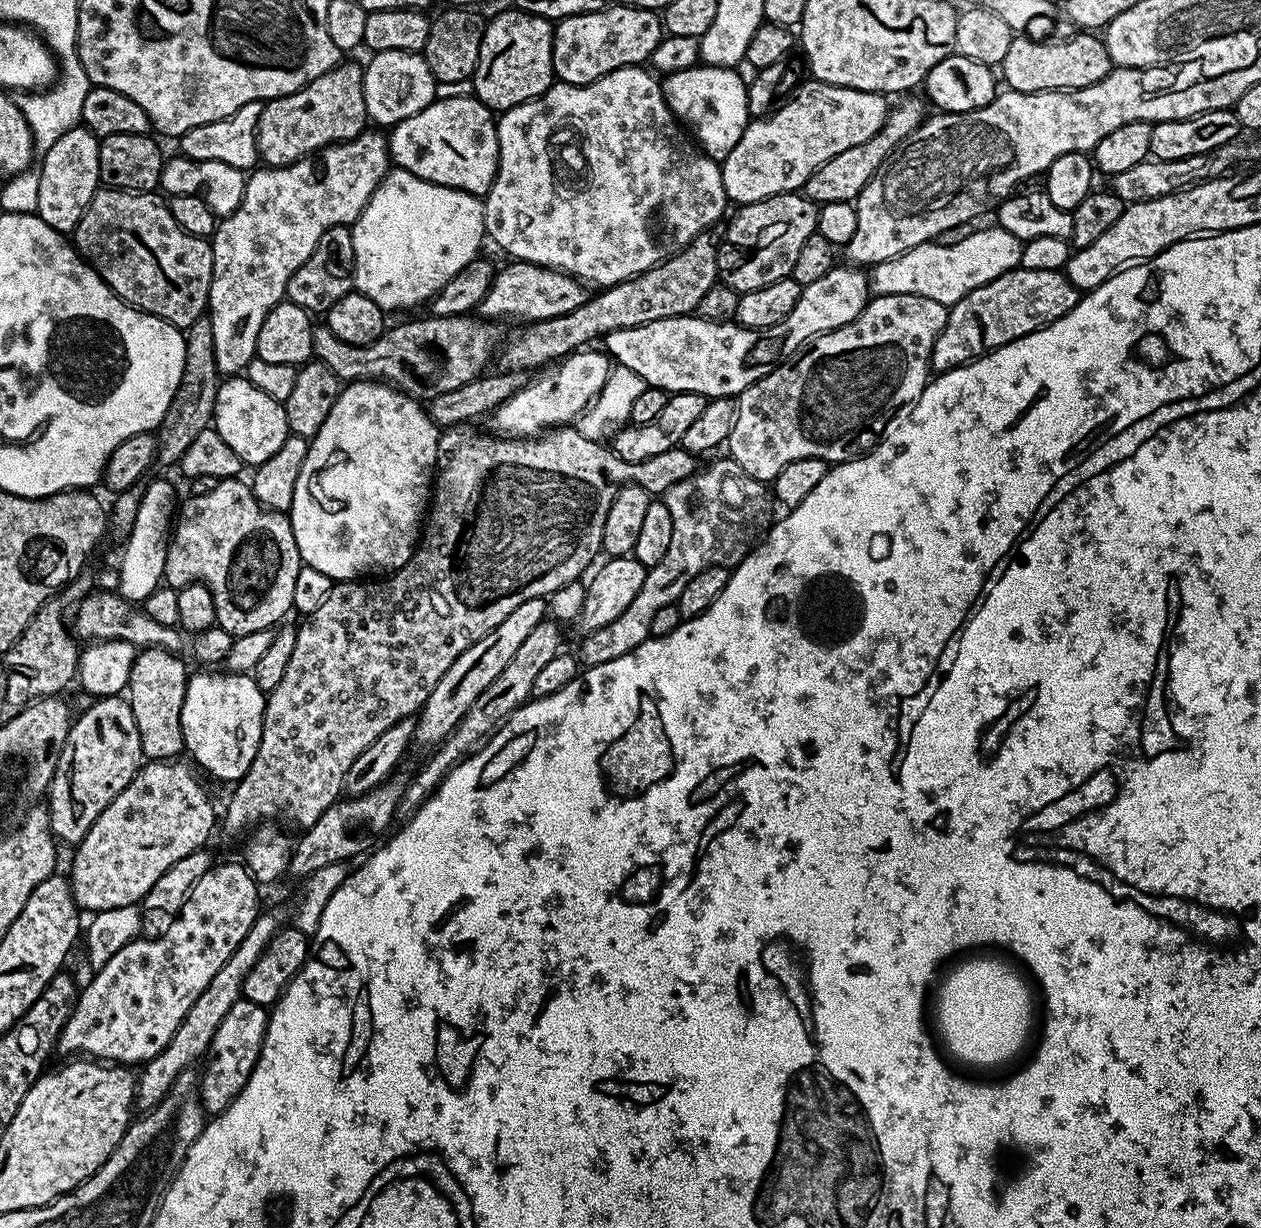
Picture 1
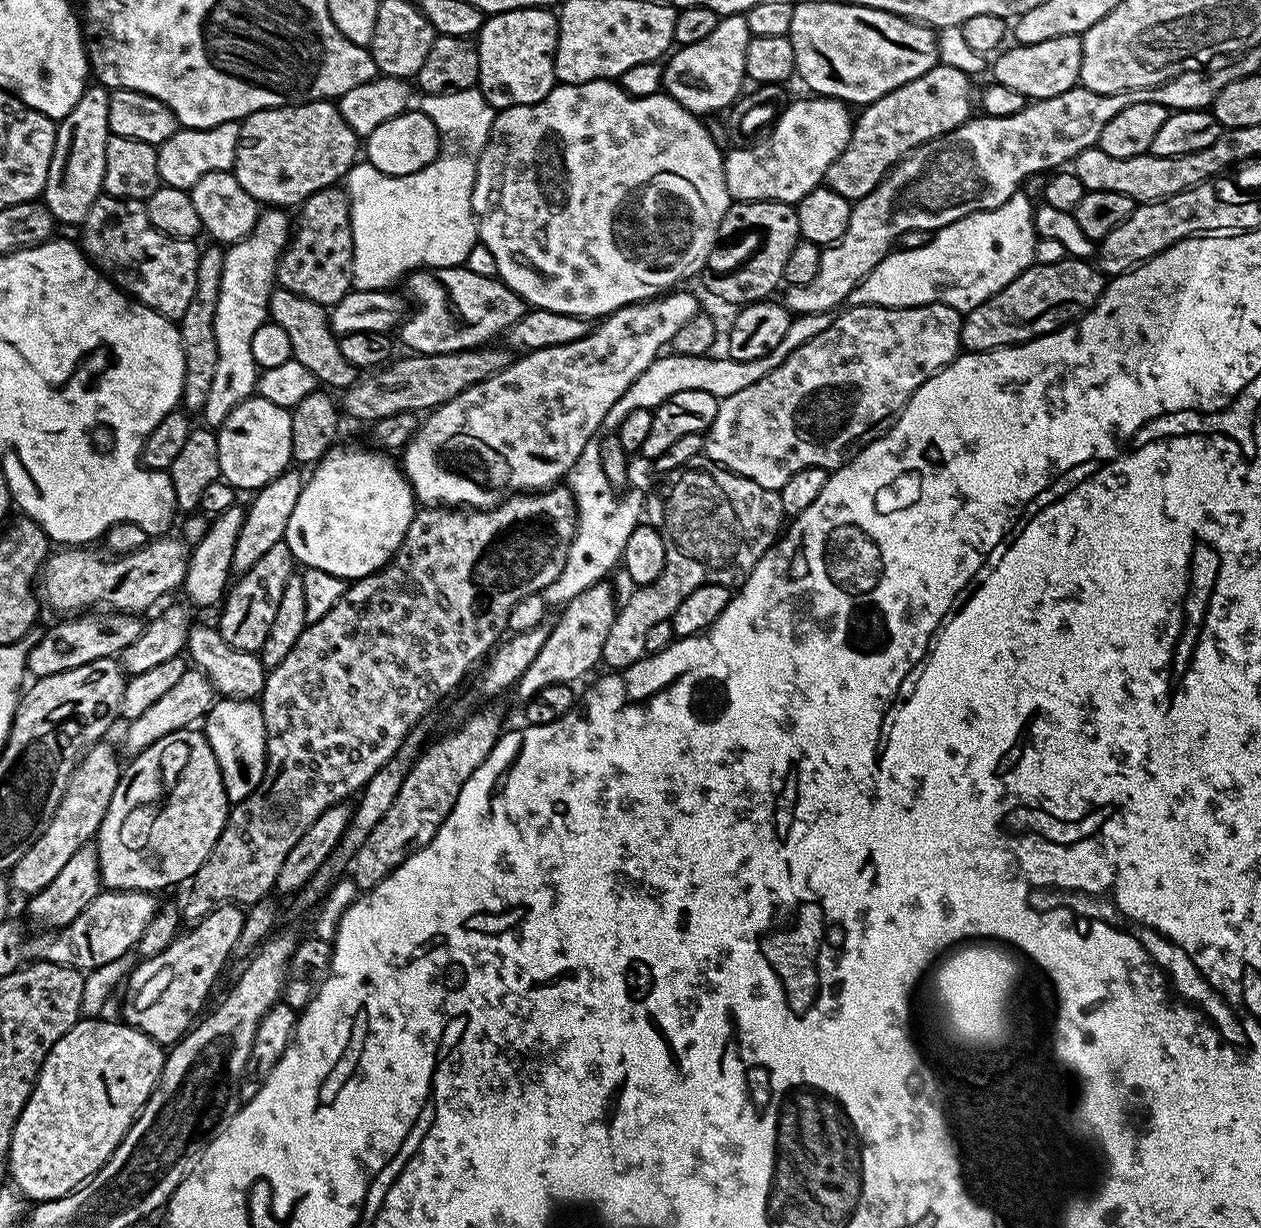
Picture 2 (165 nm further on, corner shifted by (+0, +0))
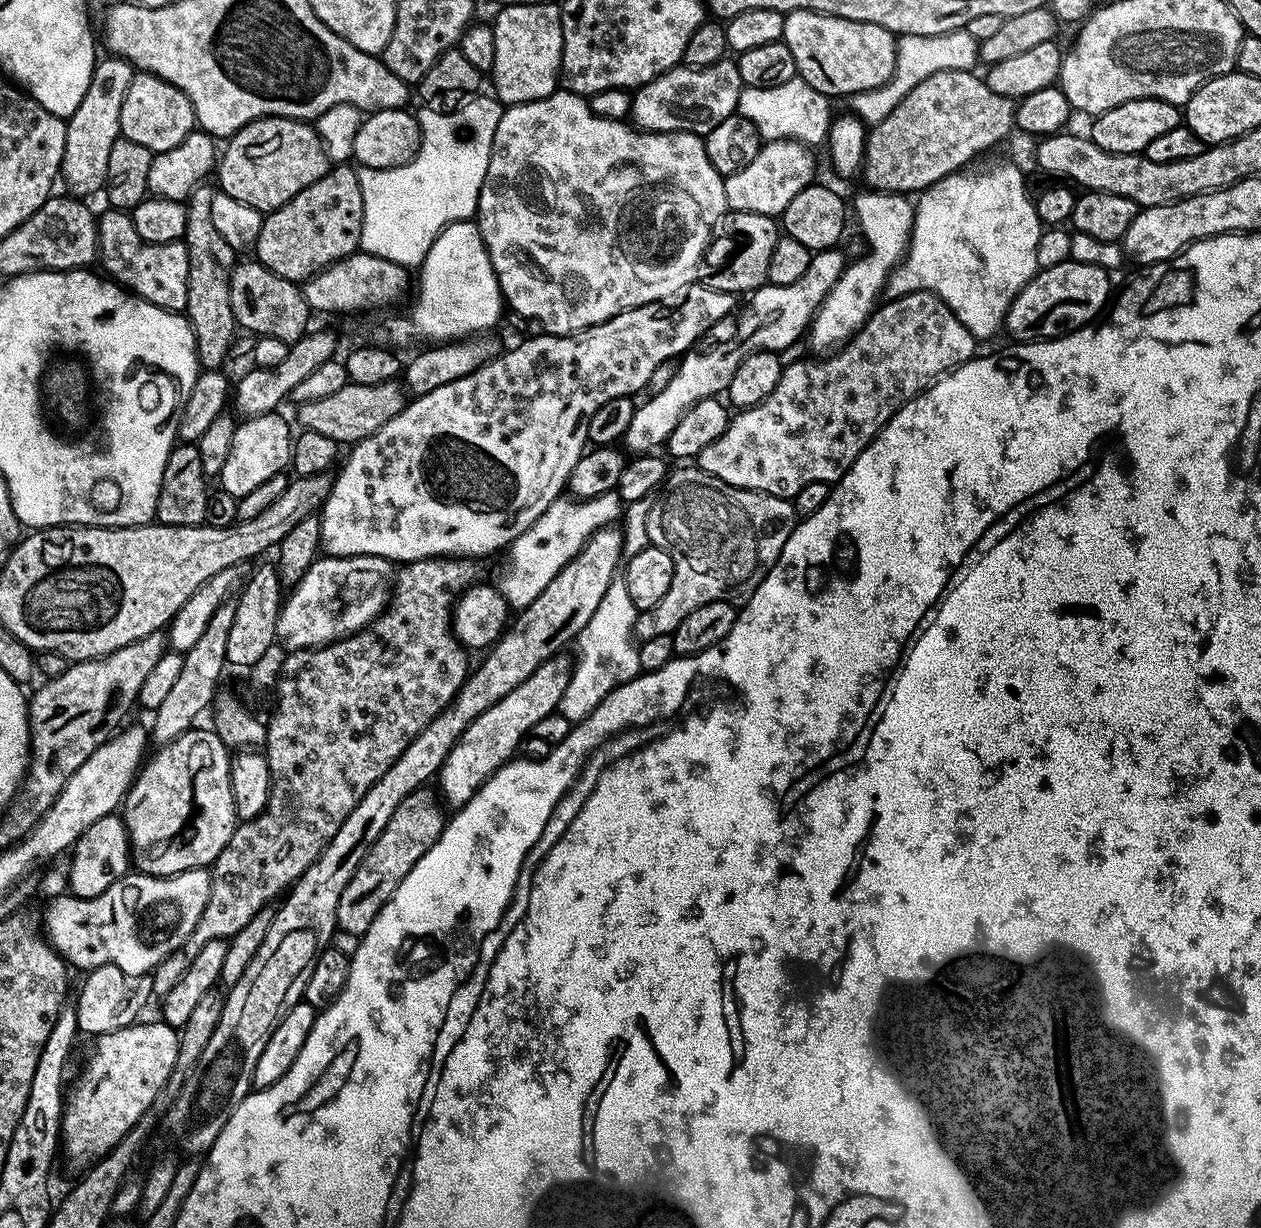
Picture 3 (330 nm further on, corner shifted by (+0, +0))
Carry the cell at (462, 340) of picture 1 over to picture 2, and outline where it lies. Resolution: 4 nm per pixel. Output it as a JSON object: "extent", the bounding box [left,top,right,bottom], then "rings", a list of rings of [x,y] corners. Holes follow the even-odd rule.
{"extent":[268,286,358,390],"rings":[[[276,286],[268,299],[268,320],[286,330],[290,338],[292,359],[302,362],[302,366],[310,369],[310,374],[314,374],[314,378],[325,389],[347,390],[356,383],[358,369],[346,362],[346,358],[342,358],[340,342],[336,333],[332,331],[330,312],[325,305],[310,302],[290,290]]]}

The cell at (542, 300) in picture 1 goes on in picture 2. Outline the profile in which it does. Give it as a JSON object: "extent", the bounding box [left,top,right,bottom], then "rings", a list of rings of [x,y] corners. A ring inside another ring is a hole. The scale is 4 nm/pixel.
{"extent":[398,266,526,356],"rings":[[[457,266],[454,268],[425,268],[417,270],[407,277],[406,285],[412,291],[411,299],[414,307],[410,315],[398,329],[400,340],[405,344],[407,351],[412,354],[429,356],[430,354],[450,354],[451,352],[467,352],[469,348],[478,348],[487,345],[495,338],[503,337],[518,318],[522,318],[526,311],[524,299],[510,286],[506,286],[503,280],[495,275],[483,276],[475,272],[469,266]]]}

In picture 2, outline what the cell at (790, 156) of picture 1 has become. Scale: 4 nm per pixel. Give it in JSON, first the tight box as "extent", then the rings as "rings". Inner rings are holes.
{"extent":[724,94,854,206],"rings":[[[815,94],[807,98],[794,101],[781,116],[779,113],[775,117],[772,136],[757,139],[751,146],[740,146],[744,148],[724,156],[724,177],[733,201],[777,200],[795,206],[810,190],[821,187],[830,162],[850,142],[854,116],[842,100]]]}

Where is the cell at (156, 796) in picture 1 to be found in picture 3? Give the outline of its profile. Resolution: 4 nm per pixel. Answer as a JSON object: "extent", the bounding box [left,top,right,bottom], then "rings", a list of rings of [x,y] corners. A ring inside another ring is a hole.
{"extent":[122,727,238,876],"rings":[[[193,727],[191,730],[183,732],[176,740],[171,740],[169,744],[163,745],[160,752],[153,751],[150,759],[141,767],[136,774],[136,779],[132,782],[132,787],[128,790],[128,795],[124,798],[122,805],[122,815],[124,817],[124,825],[128,831],[128,847],[130,849],[130,860],[134,865],[137,873],[146,876],[173,876],[179,872],[186,870],[194,870],[195,868],[208,868],[218,858],[218,854],[230,842],[230,838],[234,834],[238,823],[236,811],[234,810],[234,798],[232,797],[232,787],[230,786],[230,750],[216,736],[215,731],[209,730],[207,727]]]}

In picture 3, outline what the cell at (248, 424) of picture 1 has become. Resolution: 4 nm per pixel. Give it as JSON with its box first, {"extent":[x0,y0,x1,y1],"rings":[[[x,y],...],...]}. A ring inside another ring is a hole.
{"extent":[218,412,294,498],"rings":[[[276,412],[241,419],[230,442],[226,466],[222,466],[218,477],[219,487],[238,498],[250,494],[250,490],[258,490],[258,486],[262,486],[266,478],[281,475],[291,465],[293,439],[294,431],[292,432],[291,426]]]}

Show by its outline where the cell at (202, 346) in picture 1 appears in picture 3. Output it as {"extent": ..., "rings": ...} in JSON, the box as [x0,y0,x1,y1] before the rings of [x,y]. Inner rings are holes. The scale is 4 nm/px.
{"extent":[184,183,238,370],"rings":[[[211,183],[199,184],[188,196],[186,201],[186,230],[184,231],[184,245],[188,251],[188,281],[186,282],[186,302],[188,307],[186,315],[190,326],[194,330],[196,339],[196,357],[201,369],[220,370],[225,366],[224,359],[232,348],[232,339],[238,333],[238,325],[234,318],[234,310],[230,310],[230,278],[232,270],[238,263],[238,253],[232,249],[230,242],[218,234],[214,226],[214,213],[210,210],[210,202],[214,195],[214,188]]]}

